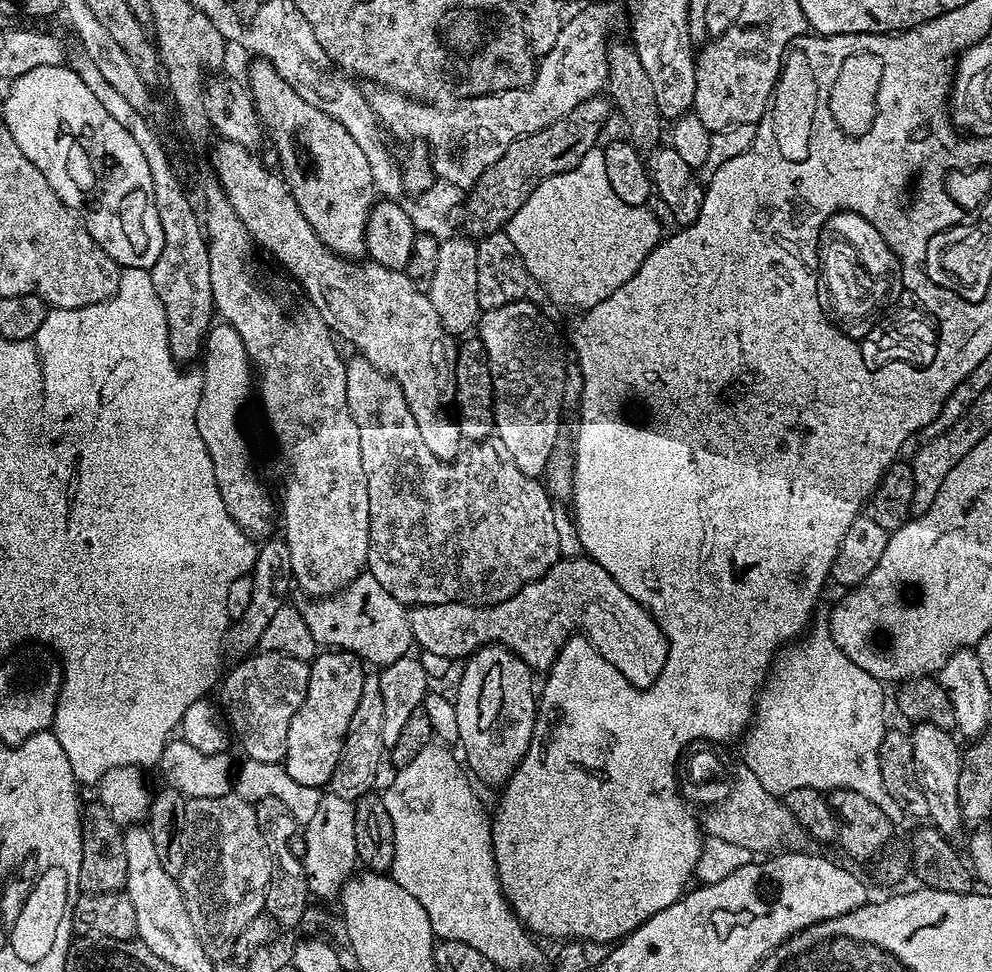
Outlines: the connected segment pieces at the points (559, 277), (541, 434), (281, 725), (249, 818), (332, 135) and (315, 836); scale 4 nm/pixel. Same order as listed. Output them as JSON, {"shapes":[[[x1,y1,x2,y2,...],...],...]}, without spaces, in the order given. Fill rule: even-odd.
{"shapes":[[[597,146,591,148,582,162,578,162,578,166,569,172,560,172,543,180,534,194,526,198,522,210,510,218,506,231,510,242,518,246,518,254,522,254,529,277,548,291,554,303,564,308,587,310,610,298,618,286,630,282,642,262,646,262,648,255,660,244,660,220,650,209,648,206,630,206,614,194,614,186,610,186,606,173,604,149]],[[525,298,487,309,478,321,478,338,484,343,494,382,495,435,500,435,499,443,511,464,522,474,540,478,561,443,560,411,564,408,568,368,551,318,530,301]],[[263,650,245,655,241,660,244,661,229,676,227,673,223,677,218,688,219,703,230,725,231,735,235,739,237,736,244,747,243,755,258,764,280,764,286,754,290,722,294,722,302,698,306,698,306,686,310,682,309,661,287,656,284,652]],[[235,794,218,798,185,799,184,849,186,866,182,866,178,883,186,902,186,911,190,913,190,922,194,922,194,930,198,930,200,941,209,949,227,949,247,930,250,922,264,912,264,899,274,871,266,832,258,822,255,807]],[[256,58,252,62,248,68,248,76,246,75,248,90,252,94,261,124,264,125,270,140,276,143,276,152,280,155,281,166,284,167,283,175,286,177,287,187,298,202,306,222,310,222,310,226,320,235,325,246,337,256,363,257,366,252,366,222,373,204,378,199,378,193,374,174,370,174,370,162,366,162,366,154,362,154,362,146,358,146,358,142,350,138,342,122,330,118,330,114,326,114,321,108,302,98,302,94,294,91,290,82,284,80,270,61],[296,151,305,152,308,156,296,156]],[[324,794,321,802,318,804,318,810,315,811,314,818,310,819,308,825,303,829,302,840,304,836,304,852,302,848,302,863,308,891,313,897,320,900,335,901,341,895,341,889,350,877,353,875,352,867,357,867,356,843,354,842,354,820,356,818,355,803,346,798,338,798,331,794]]]}

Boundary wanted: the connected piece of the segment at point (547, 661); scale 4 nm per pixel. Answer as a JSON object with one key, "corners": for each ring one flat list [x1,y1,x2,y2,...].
{"corners":[[583,555,572,559,559,559,542,578,522,586,518,594,506,598,506,602,497,604,417,604,409,611,410,630,413,632,415,647,430,654,444,655,453,662,461,658,467,658,479,648,486,648,490,644,498,644,502,648,508,648,522,662,526,662,533,670,547,670,556,660,556,655,562,650,562,646,572,633,592,633,595,628,616,626,624,628,624,622,646,622,646,636,664,634,663,627,652,617,651,612,635,595,627,592,625,585,617,580,613,573,602,570,593,560]]}

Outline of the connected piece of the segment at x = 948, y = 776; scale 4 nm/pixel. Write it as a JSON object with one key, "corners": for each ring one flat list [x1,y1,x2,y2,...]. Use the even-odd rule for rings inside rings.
{"corners":[[929,724,915,725,911,729,910,735,912,749,914,750,916,777,922,786,922,794,926,794,927,819,943,836,956,838,960,828,965,827,958,802,958,770,960,769,960,757,962,755,961,745,956,745,957,737,952,732]]}

